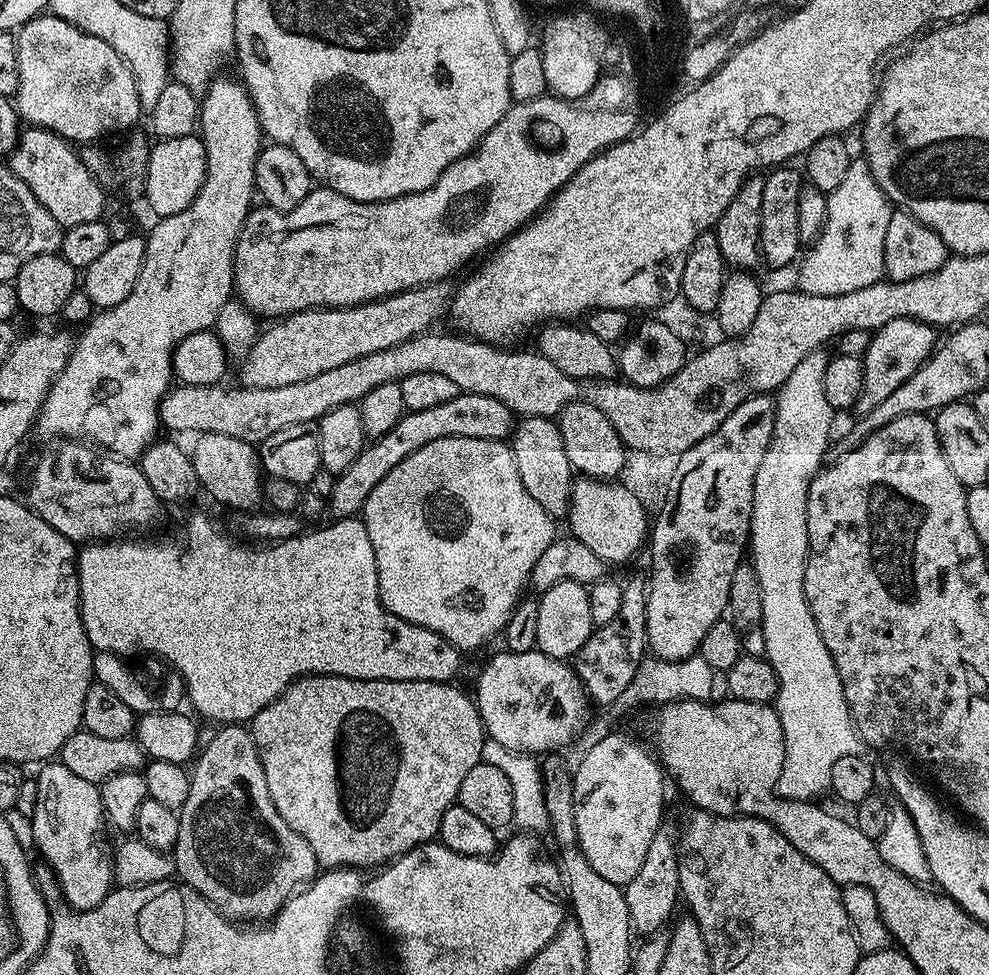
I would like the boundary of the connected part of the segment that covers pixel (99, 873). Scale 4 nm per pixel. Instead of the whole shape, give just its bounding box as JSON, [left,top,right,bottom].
[32,762,114,912]

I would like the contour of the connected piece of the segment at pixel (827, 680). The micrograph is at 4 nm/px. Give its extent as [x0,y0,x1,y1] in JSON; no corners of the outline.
[750,350,862,801]

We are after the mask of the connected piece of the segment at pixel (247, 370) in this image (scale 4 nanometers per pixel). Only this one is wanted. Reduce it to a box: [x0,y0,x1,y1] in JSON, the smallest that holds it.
[239,282,454,388]

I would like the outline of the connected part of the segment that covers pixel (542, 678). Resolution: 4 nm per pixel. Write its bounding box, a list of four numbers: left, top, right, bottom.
[474,650,590,754]

